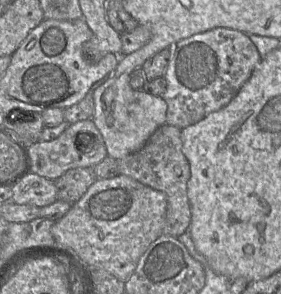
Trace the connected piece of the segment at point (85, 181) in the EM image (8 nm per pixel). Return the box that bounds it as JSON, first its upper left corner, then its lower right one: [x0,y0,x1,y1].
[54,168,97,203]

